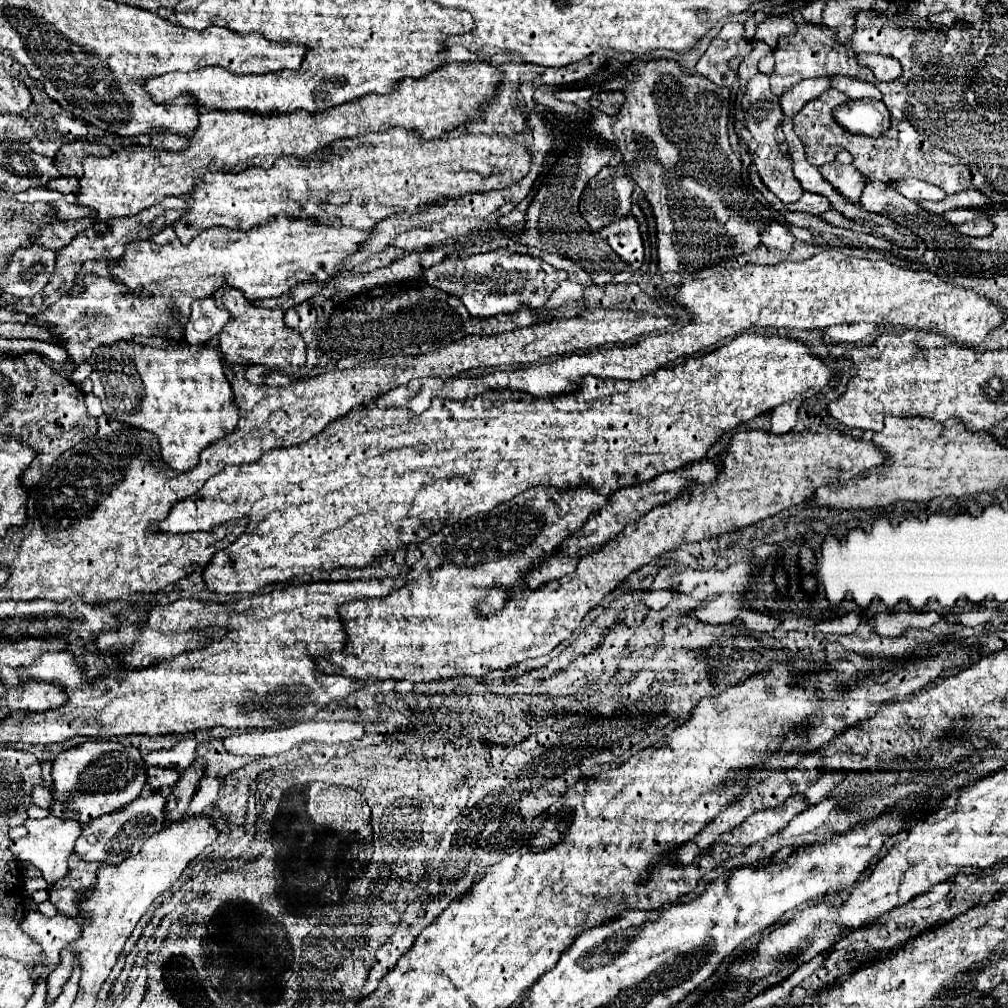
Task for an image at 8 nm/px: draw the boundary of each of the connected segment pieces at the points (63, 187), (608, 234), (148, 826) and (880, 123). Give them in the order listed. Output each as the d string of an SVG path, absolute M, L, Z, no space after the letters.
M59 177L57 181L49 183L49 189L61 191L61 193L75 193L77 195L77 191L79 191L79 179L75 179L75 177Z
M633 215L609 223L599 233L603 239L607 239L607 243L621 259L631 263L635 269L643 265L643 239L639 231L639 221Z
M145 791L127 807L89 821L75 843L77 855L85 861L103 861L103 863L115 863L115 865L121 863L123 859L135 855L147 837L151 837L153 833L165 827L165 805L167 805L167 799L163 797L161 791Z
M851 99L833 109L835 121L849 133L881 137L889 129L889 111L877 99Z

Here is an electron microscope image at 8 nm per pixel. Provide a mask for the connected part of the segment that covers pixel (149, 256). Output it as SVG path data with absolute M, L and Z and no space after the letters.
M277 215L273 221L253 227L249 231L209 227L197 237L193 237L189 243L181 243L179 239L167 245L155 245L153 241L133 241L133 245L129 245L121 261L109 261L109 267L113 269L117 281L89 275L85 279L87 289L79 299L61 297L57 303L45 309L45 313L35 315L31 325L55 325L51 333L63 339L63 347L69 359L75 363L83 363L99 345L113 345L121 339L131 341L133 337L161 335L163 329L167 329L167 335L163 335L165 339L183 339L183 331L191 313L191 303L195 299L209 297L223 285L237 287L239 291L243 291L247 299L267 299L287 293L301 281L327 281L331 275L339 271L343 257L357 251L359 245L369 239L369 235L371 231L363 229L319 227L311 219L295 221L285 215Z

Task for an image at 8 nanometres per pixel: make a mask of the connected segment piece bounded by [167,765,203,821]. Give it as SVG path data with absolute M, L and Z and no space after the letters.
M187 767L183 771L183 775L179 777L177 785L173 787L171 795L169 795L169 805L167 805L167 821L173 821L177 817L183 817L197 787L199 787L199 781L203 779L203 771L197 769L197 767Z

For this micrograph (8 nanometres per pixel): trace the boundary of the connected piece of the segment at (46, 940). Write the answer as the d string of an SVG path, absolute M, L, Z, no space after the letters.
M27 911L25 921L21 923L21 929L33 939L37 939L45 953L45 961L33 967L35 983L37 979L47 975L49 965L59 963L61 949L67 943L79 939L85 925L89 925L89 917L67 917L61 913L57 913L55 917L45 917L39 911Z

